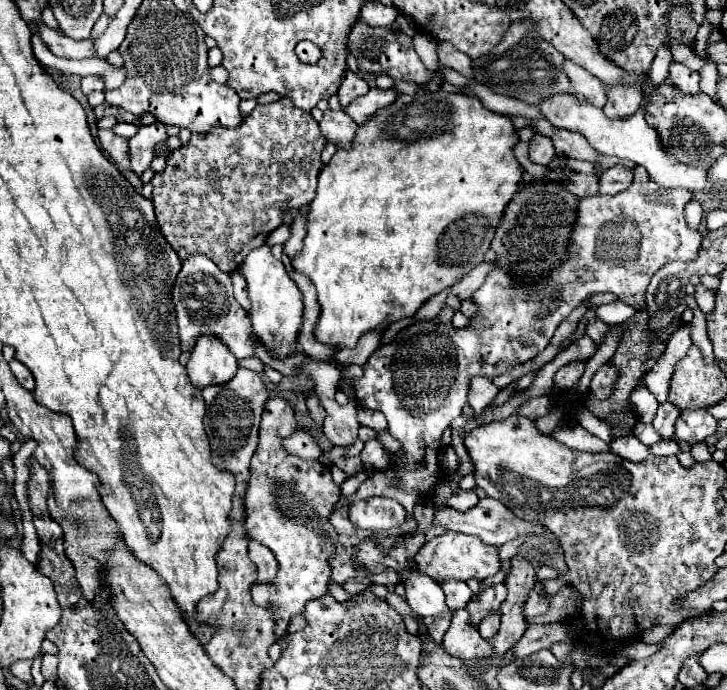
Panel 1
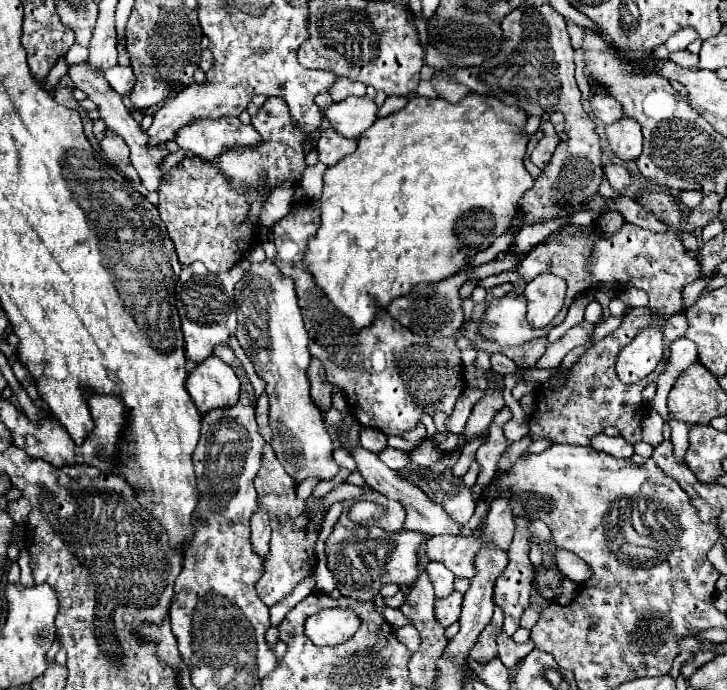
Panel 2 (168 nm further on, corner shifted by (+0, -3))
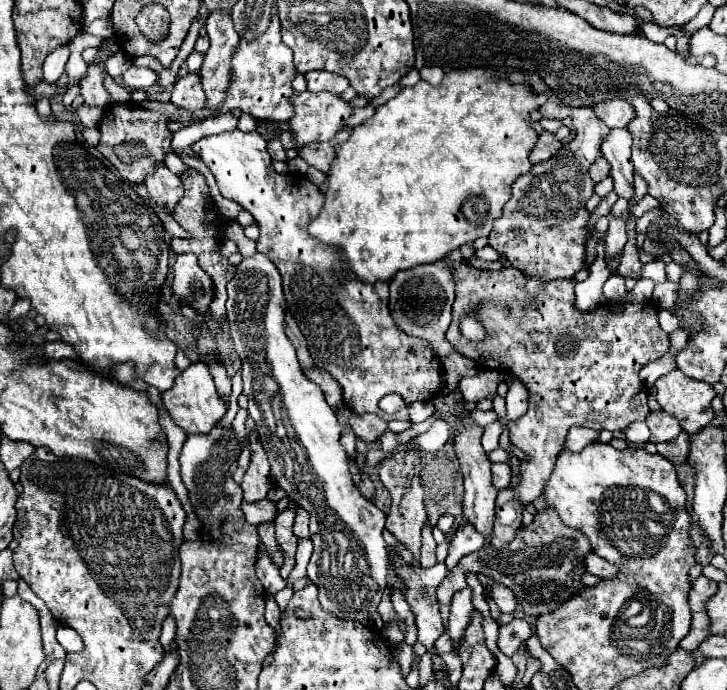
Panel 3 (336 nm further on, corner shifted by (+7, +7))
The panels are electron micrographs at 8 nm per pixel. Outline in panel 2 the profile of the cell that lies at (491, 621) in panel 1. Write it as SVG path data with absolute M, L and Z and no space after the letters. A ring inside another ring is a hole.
M506 633L498 635L498 657L500 661L508 667L514 669L532 649L534 649L534 641L526 641L526 643L516 643L512 637L508 637Z

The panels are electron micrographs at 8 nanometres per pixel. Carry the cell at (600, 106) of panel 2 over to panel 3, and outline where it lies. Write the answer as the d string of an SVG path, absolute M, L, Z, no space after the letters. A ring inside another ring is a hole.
M625 99L603 101L603 103L595 105L593 109L595 109L595 115L597 115L605 125L609 125L611 129L613 129L613 127L627 127L629 121L635 117L633 107L631 107Z

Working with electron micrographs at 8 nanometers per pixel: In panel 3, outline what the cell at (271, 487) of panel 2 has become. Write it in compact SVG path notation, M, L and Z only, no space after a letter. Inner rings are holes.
M263 543L259 545L259 557L257 557L255 569L257 569L257 579L261 581L261 585L265 587L265 591L269 595L275 595L277 591L281 591L287 585L285 579L279 575L279 565L273 563L273 559Z

